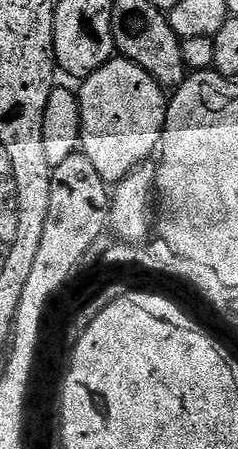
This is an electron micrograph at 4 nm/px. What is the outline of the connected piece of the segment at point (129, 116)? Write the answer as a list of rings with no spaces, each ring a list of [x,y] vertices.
[[[115,55],[107,63],[103,63],[103,67],[99,67],[94,71],[91,76],[84,78],[80,82],[81,89],[79,88],[79,100],[81,102],[81,146],[80,152],[87,155],[87,159],[91,159],[91,164],[95,166],[95,171],[99,171],[99,179],[103,179],[106,185],[115,187],[120,181],[127,179],[135,170],[141,168],[150,160],[149,156],[158,152],[161,144],[161,133],[165,129],[165,106],[167,104],[166,90],[161,88],[151,75],[147,75],[147,71],[143,71],[143,67],[139,67],[135,63],[131,63],[127,58]]]

